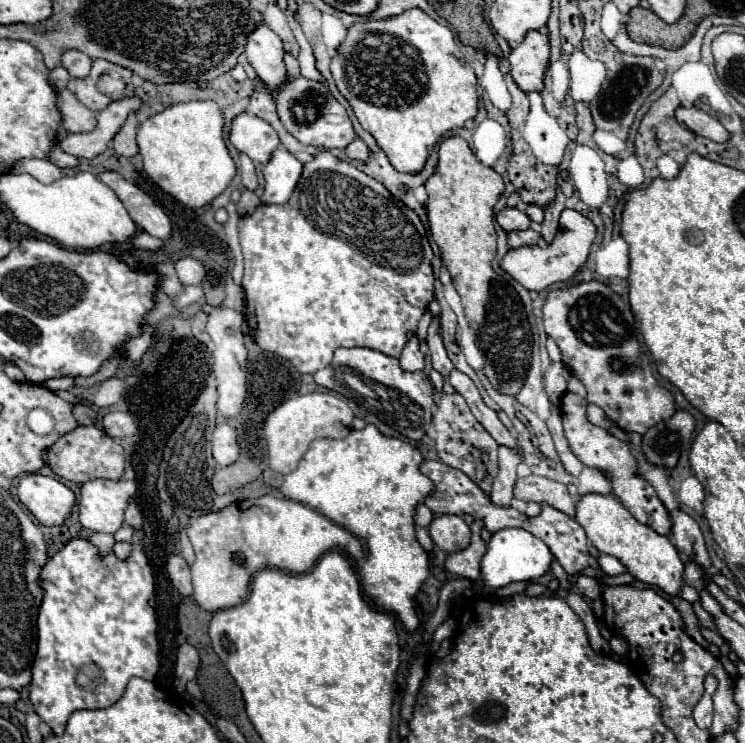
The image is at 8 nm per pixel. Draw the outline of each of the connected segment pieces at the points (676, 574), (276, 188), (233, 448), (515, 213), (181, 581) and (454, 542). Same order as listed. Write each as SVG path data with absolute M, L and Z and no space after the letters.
M596 493L582 495L576 503L576 521L584 527L592 545L600 553L616 557L634 579L660 587L666 595L680 593L684 585L684 579L682 579L684 563L676 547L672 545L672 541L664 535L658 535L648 525L642 525L640 521L636 521L630 515L630 511L622 503L618 503L614 497L596 495Z
M278 147L262 169L266 185L260 195L262 203L286 203L300 179L302 163L284 147Z
M218 423L212 435L212 457L220 465L232 465L238 459L240 447L236 429L228 423Z
M504 207L498 215L496 215L496 221L498 225L510 233L510 231L524 231L524 229L530 229L532 221L518 209L510 209L510 207Z
M171 554L167 559L167 572L175 591L182 597L192 595L192 583L190 583L190 567L184 557Z
M434 515L428 533L444 553L462 551L470 543L470 527L460 515Z

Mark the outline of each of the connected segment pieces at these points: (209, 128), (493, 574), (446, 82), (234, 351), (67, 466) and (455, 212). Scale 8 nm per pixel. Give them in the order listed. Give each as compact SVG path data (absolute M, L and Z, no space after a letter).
M214 101L178 103L146 119L136 135L142 169L166 195L190 209L208 205L236 175L236 165L222 139L222 113Z
M500 529L498 533L492 535L488 543L488 549L480 563L480 575L484 581L486 593L494 595L498 589L510 583L542 577L544 573L550 571L550 563L552 563L552 553L544 541L540 541L538 537L534 537L524 529Z
M416 7L388 19L368 19L366 23L350 25L344 43L336 51L336 57L332 57L330 71L360 125L376 139L394 169L402 173L420 171L438 139L450 129L464 127L478 111L476 75L462 61L454 33Z
M202 307L208 313L208 335L214 341L214 375L218 383L218 411L224 417L236 417L244 405L246 399L246 347L244 347L244 335L240 331L240 323L244 321L244 315L226 309L226 307Z
M78 425L74 431L62 435L46 453L48 467L58 475L74 483L86 483L92 479L110 479L118 481L124 473L124 449L110 435L106 435L96 425L82 427Z
M448 137L440 143L438 151L438 167L434 175L424 183L428 191L428 223L430 223L430 233L434 241L438 243L442 251L444 265L448 267L448 273L452 277L452 285L458 291L462 299L462 307L466 311L466 317L470 321L472 333L476 337L478 349L482 349L484 355L484 373L488 381L502 393L506 395L516 395L526 379L530 359L532 359L532 331L530 323L524 311L524 305L520 297L506 285L504 279L496 279L496 273L492 271L490 263L496 257L496 231L494 231L494 205L504 191L504 181L502 177L492 169L486 167L484 163L476 161L472 149L462 137Z

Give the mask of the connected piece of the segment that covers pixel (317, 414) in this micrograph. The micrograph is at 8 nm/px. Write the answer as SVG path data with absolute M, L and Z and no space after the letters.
M308 393L308 395L298 395L292 397L284 403L280 403L276 409L272 409L264 423L262 423L262 433L268 445L268 461L270 469L288 475L296 465L300 463L300 457L308 451L308 445L316 437L332 437L340 439L346 437L352 429L352 409L338 397L330 393Z

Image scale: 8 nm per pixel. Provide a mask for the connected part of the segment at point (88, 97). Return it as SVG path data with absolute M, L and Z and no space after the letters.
M88 75L84 79L74 79L74 89L72 91L76 93L78 101L84 103L92 111L102 111L112 103L112 99L108 95L102 95L98 91L94 75Z

